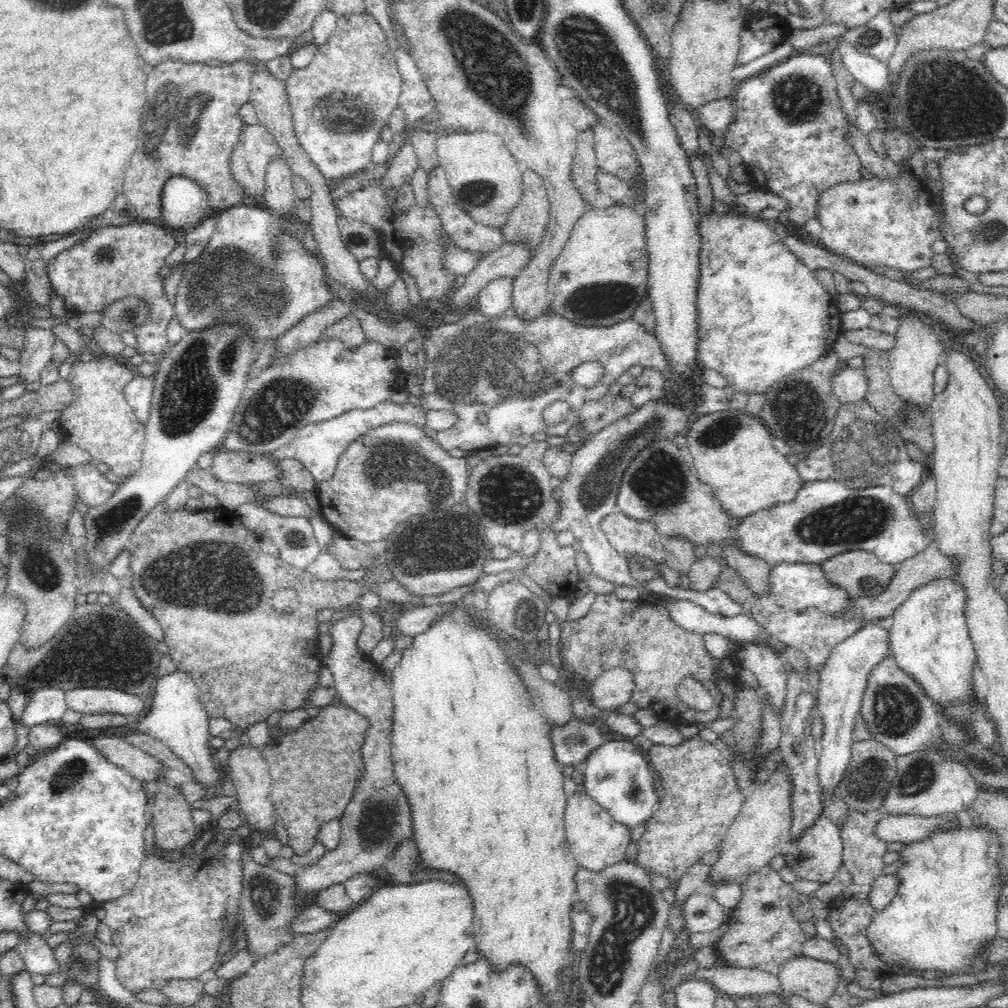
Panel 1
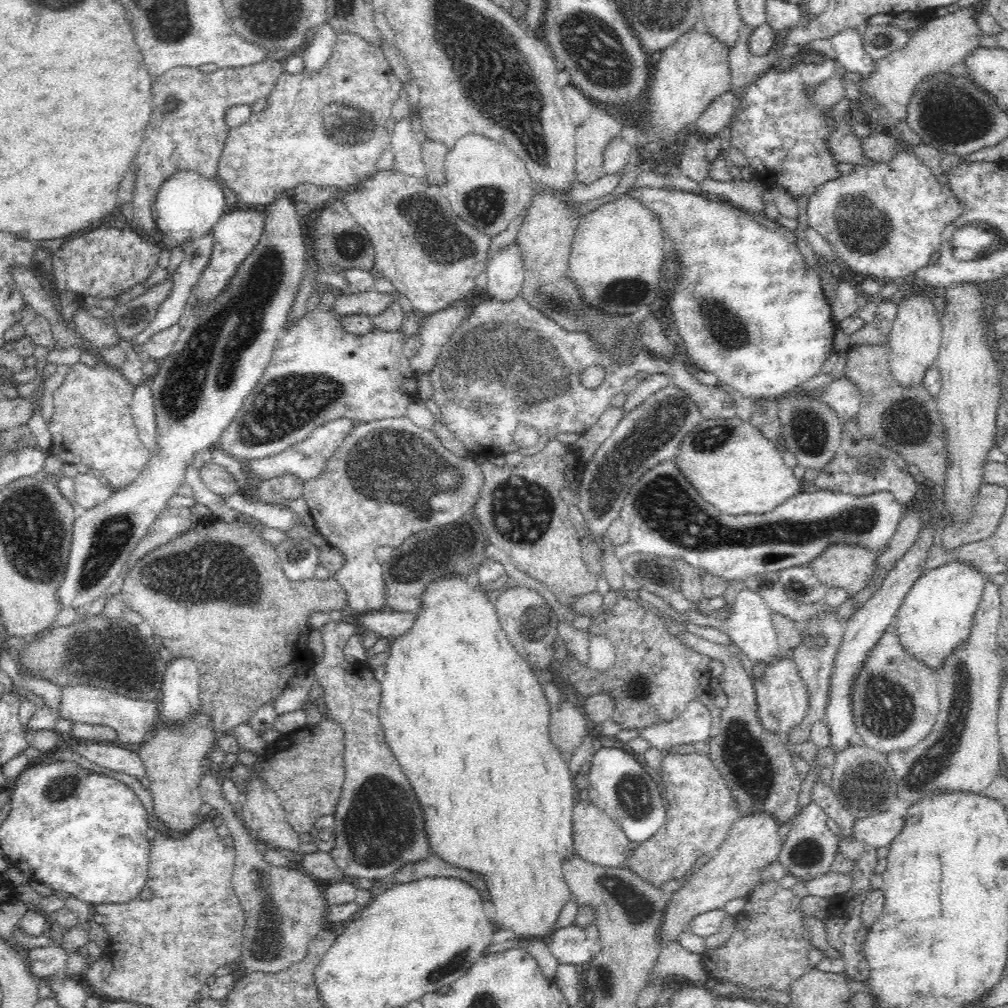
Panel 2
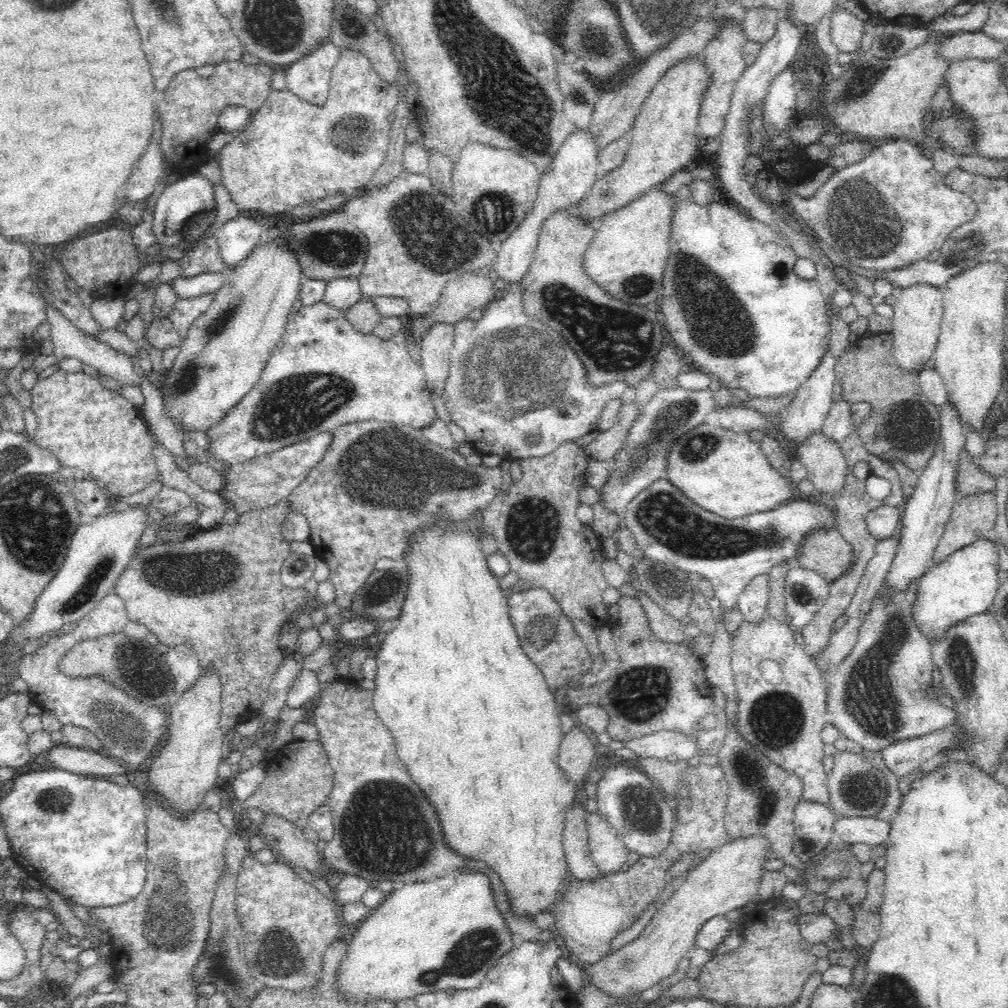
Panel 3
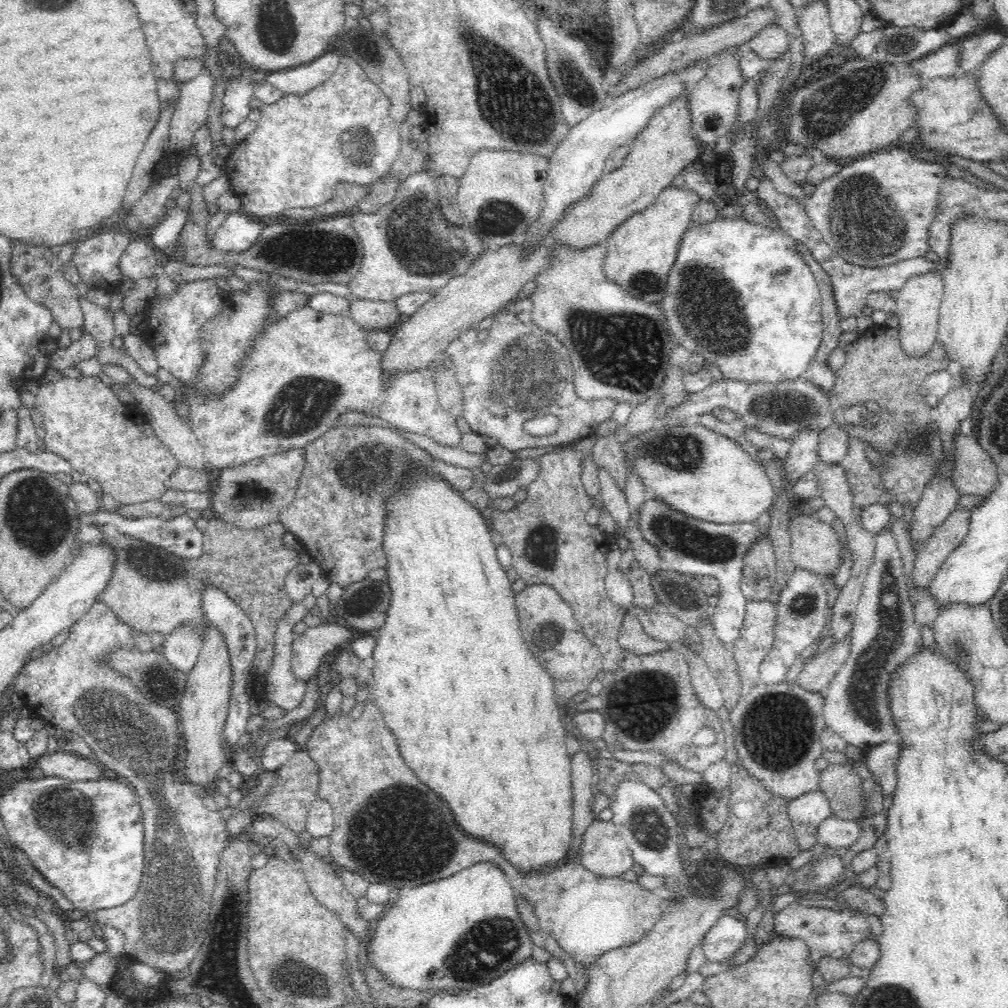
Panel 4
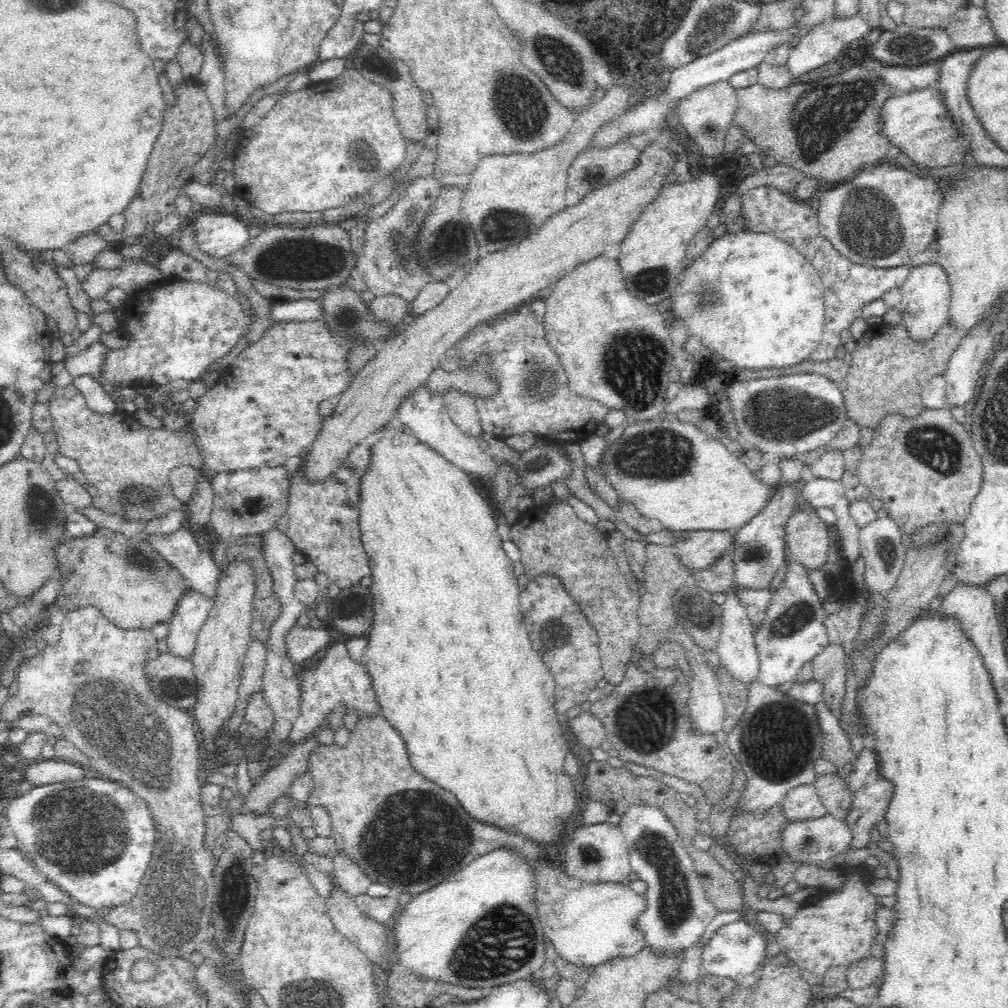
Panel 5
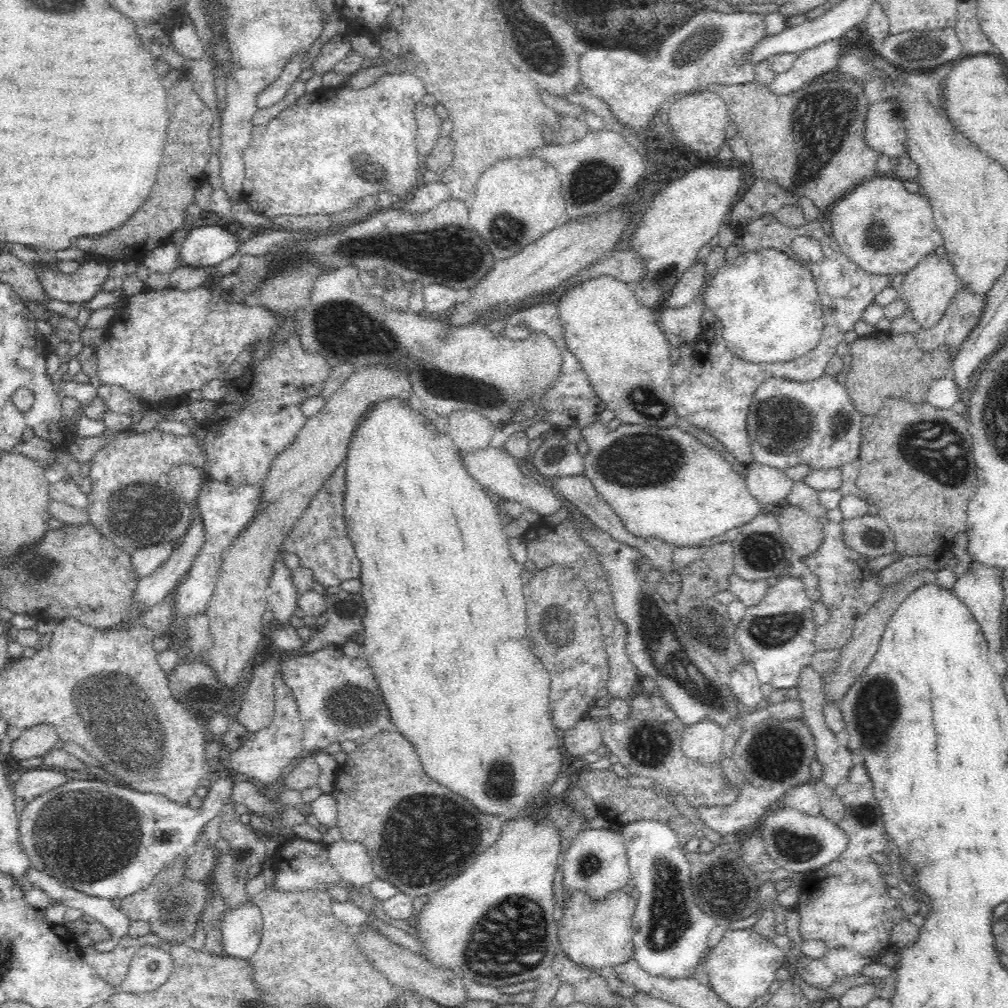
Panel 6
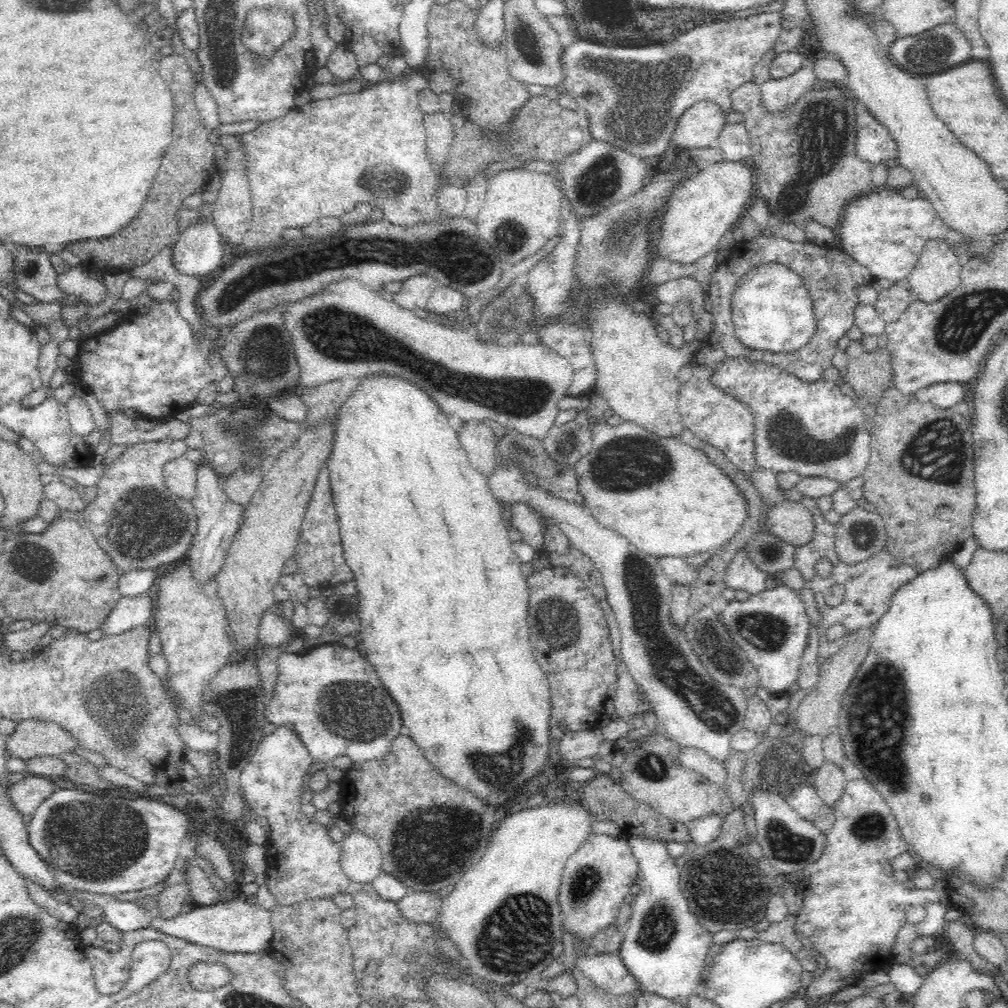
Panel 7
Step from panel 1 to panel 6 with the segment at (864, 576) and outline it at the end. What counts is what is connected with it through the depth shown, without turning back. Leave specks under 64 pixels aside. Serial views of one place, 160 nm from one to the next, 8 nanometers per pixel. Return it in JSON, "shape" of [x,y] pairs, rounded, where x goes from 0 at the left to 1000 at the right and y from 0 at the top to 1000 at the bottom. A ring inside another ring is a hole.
{"shape":[[[784,499],[777,500],[771,511],[776,532],[786,543],[789,554],[804,552],[812,546],[815,540],[816,519],[810,512]]]}

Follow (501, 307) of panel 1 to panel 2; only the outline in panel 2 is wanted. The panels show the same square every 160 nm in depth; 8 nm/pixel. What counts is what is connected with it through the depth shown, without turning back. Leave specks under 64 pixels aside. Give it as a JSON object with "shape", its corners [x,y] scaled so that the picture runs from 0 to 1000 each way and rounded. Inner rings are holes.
{"shape":[[[514,241],[505,243],[488,252],[482,268],[483,284],[477,295],[504,300],[519,287],[519,255]]]}

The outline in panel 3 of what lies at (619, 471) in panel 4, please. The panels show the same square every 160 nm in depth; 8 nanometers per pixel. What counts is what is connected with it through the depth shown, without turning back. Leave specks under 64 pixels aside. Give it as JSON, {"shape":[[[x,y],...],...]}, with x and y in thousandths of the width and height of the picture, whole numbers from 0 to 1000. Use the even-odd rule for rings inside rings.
{"shape":[[[627,399],[618,401],[608,423],[599,428],[588,428],[571,435],[571,439],[581,447],[581,450],[589,456],[605,457],[611,452],[611,447],[619,442],[621,431],[633,412],[633,401]]]}

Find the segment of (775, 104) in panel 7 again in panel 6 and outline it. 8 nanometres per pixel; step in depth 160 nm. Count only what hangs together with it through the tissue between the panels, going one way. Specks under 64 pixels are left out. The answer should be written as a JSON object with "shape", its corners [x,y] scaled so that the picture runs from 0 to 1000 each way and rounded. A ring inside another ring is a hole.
{"shape":[[[839,34],[792,54],[784,69],[769,73],[767,81],[762,83],[764,91],[782,93],[794,89],[814,73],[827,68],[835,53],[833,45],[838,37]]]}

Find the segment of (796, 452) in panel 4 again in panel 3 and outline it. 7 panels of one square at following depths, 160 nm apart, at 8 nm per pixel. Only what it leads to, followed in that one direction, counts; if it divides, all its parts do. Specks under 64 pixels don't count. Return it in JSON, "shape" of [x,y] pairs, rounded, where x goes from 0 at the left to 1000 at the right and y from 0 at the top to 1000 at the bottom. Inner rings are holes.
{"shape":[[[776,14],[776,17],[770,24],[770,34],[760,40],[760,44],[755,46],[754,52],[750,57],[747,63],[741,65],[735,76],[730,80],[725,95],[725,104],[722,114],[719,119],[719,127],[716,134],[713,137],[714,145],[711,149],[712,162],[714,162],[714,169],[712,169],[712,185],[715,188],[721,190],[723,195],[727,197],[728,201],[732,203],[734,207],[738,207],[738,210],[746,215],[748,218],[752,218],[768,225],[777,235],[781,237],[783,243],[788,248],[790,255],[800,256],[810,263],[809,279],[813,283],[816,295],[820,302],[820,313],[825,313],[832,309],[832,305],[825,301],[825,296],[830,290],[831,282],[829,277],[825,275],[825,270],[817,264],[815,256],[812,256],[812,252],[808,250],[808,246],[804,244],[802,236],[799,232],[786,229],[780,220],[776,219],[774,213],[765,206],[762,199],[755,195],[749,188],[745,187],[740,179],[740,158],[747,152],[743,149],[743,124],[747,121],[748,105],[754,103],[761,94],[762,87],[767,80],[767,77],[774,73],[780,66],[787,63],[788,56],[792,52],[792,47],[797,41],[796,33],[798,29],[788,20],[782,20],[780,14]],[[819,348],[816,351],[814,360],[809,365],[809,368],[792,384],[786,400],[783,402],[782,407],[779,408],[776,415],[774,415],[774,423],[777,424],[775,429],[776,433],[784,438],[789,438],[786,446],[792,442],[792,438],[798,438],[804,431],[810,431],[814,427],[817,421],[817,415],[821,411],[821,407],[825,404],[825,385],[827,379],[830,378],[828,371],[830,355]]]}

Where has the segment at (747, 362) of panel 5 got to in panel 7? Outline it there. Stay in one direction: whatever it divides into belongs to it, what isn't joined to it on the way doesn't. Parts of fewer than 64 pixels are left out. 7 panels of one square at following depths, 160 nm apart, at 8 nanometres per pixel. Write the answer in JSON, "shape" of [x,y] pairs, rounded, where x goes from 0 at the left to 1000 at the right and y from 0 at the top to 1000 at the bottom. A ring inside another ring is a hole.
{"shape":[[[756,262],[740,270],[725,299],[728,330],[738,344],[785,350],[796,345],[808,331],[810,316],[806,295],[794,273],[776,262]]]}

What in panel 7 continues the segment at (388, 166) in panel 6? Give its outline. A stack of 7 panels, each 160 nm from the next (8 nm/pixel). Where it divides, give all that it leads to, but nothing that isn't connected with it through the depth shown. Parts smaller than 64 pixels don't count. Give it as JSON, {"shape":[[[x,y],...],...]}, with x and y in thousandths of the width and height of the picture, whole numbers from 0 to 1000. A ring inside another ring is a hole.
{"shape":[[[410,70],[410,71],[409,71],[409,73],[408,73],[408,74],[407,74],[407,75],[406,75],[406,76],[404,76],[404,77],[402,77],[402,76],[401,76],[401,77],[400,77],[400,76],[399,76],[399,75],[397,75],[397,76],[396,76],[396,77],[390,77],[390,76],[385,76],[385,77],[381,77],[381,78],[380,78],[380,79],[379,79],[379,80],[378,80],[378,81],[377,81],[377,82],[373,82],[373,83],[367,83],[367,84],[365,84],[365,85],[363,85],[363,87],[361,87],[361,88],[359,88],[359,89],[357,89],[357,90],[355,90],[355,91],[352,91],[352,92],[349,92],[349,93],[335,93],[335,95],[330,95],[330,96],[329,96],[329,97],[322,97],[322,98],[321,98],[321,99],[312,99],[312,100],[308,100],[308,101],[307,101],[307,102],[305,102],[305,103],[303,103],[303,104],[301,104],[301,105],[299,105],[299,106],[293,106],[293,107],[292,107],[292,108],[290,108],[290,109],[289,109],[289,111],[286,111],[286,112],[285,112],[285,113],[284,113],[284,114],[283,114],[283,115],[282,115],[282,116],[279,116],[279,117],[276,117],[276,118],[272,118],[272,119],[269,119],[269,121],[264,121],[264,122],[258,122],[258,124],[257,124],[257,125],[256,125],[256,127],[254,127],[254,128],[253,128],[253,129],[250,129],[250,131],[246,131],[246,133],[238,133],[238,138],[240,138],[240,146],[242,146],[242,156],[244,156],[244,157],[243,157],[243,160],[244,160],[244,171],[243,171],[243,172],[244,172],[244,175],[245,175],[245,176],[246,176],[246,182],[247,182],[247,185],[248,185],[248,188],[249,188],[249,201],[250,201],[250,212],[251,212],[251,216],[250,216],[250,220],[249,220],[249,221],[248,221],[248,224],[247,224],[247,225],[246,225],[246,228],[245,228],[245,229],[244,229],[244,232],[243,232],[243,233],[242,233],[242,238],[240,238],[240,244],[242,244],[242,248],[243,248],[243,250],[245,250],[245,251],[250,251],[250,250],[254,250],[254,249],[256,249],[256,248],[264,248],[264,247],[268,247],[268,246],[274,246],[274,244],[281,244],[281,243],[282,243],[282,242],[283,242],[283,241],[284,241],[284,240],[285,240],[285,239],[283,239],[283,238],[282,238],[282,236],[281,236],[281,235],[280,235],[280,231],[281,231],[281,228],[282,228],[282,227],[283,227],[283,226],[297,226],[297,225],[298,225],[298,224],[304,224],[304,222],[306,222],[306,221],[310,221],[310,220],[311,220],[311,219],[313,219],[313,218],[313,218],[313,217],[314,217],[314,216],[319,216],[319,215],[331,215],[331,216],[338,216],[338,217],[341,217],[341,216],[342,216],[342,214],[343,214],[343,212],[344,212],[344,211],[348,211],[348,210],[349,210],[349,209],[351,209],[351,208],[353,208],[353,207],[354,207],[354,206],[355,206],[355,205],[357,205],[357,204],[362,204],[362,205],[364,205],[364,206],[367,206],[367,207],[370,207],[370,206],[377,206],[377,208],[379,208],[379,210],[380,210],[380,211],[381,211],[381,214],[380,214],[380,216],[381,216],[381,217],[383,217],[383,218],[386,218],[386,219],[387,219],[387,220],[388,220],[388,221],[389,221],[389,222],[392,222],[392,223],[393,223],[393,224],[411,224],[411,222],[417,222],[417,220],[442,220],[442,216],[445,216],[445,214],[444,214],[444,213],[441,213],[441,212],[440,212],[440,211],[438,211],[438,209],[437,209],[437,207],[435,207],[435,199],[433,199],[433,193],[435,193],[435,192],[436,192],[436,189],[437,189],[437,188],[438,188],[438,187],[438,187],[438,184],[439,184],[439,183],[440,183],[440,182],[441,182],[441,181],[440,181],[440,179],[439,179],[439,177],[438,177],[438,173],[438,173],[438,171],[437,171],[437,170],[436,170],[436,168],[434,168],[434,167],[433,167],[433,166],[432,166],[432,165],[431,165],[431,167],[429,167],[429,162],[428,162],[428,161],[427,161],[427,160],[426,160],[426,159],[425,159],[425,157],[424,157],[424,150],[423,150],[423,141],[424,141],[424,129],[425,129],[425,127],[424,127],[424,120],[423,120],[423,116],[424,116],[424,115],[423,115],[423,114],[422,114],[422,113],[421,113],[421,111],[419,111],[419,109],[418,109],[418,108],[417,108],[417,106],[416,106],[416,98],[415,98],[415,91],[416,91],[416,90],[417,90],[417,89],[423,89],[423,90],[425,90],[425,85],[426,85],[426,81],[425,81],[425,78],[424,78],[424,77],[423,77],[423,76],[422,76],[422,75],[421,75],[421,74],[420,74],[420,73],[419,73],[419,71],[415,71],[415,70]],[[369,173],[371,173],[371,175],[375,175],[375,173],[379,173],[379,175],[377,175],[377,185],[381,185],[381,188],[377,188],[377,185],[375,185],[375,181],[371,181],[371,179],[369,179],[369,177],[367,177],[367,175],[369,175]],[[396,173],[405,173],[405,183],[403,183],[403,185],[401,185],[401,178],[400,178],[400,176],[399,176],[399,177],[394,177],[394,176],[395,176],[395,174],[396,174]]]}

